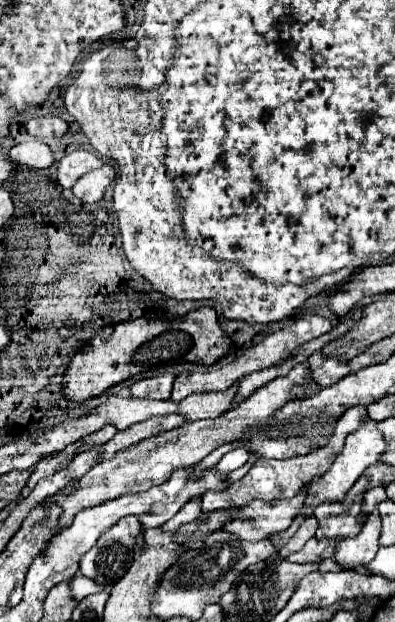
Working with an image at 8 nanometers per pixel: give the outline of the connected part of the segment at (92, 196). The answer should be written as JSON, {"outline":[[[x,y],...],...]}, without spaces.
{"outline":[[[102,165],[100,169],[94,169],[86,175],[82,175],[74,187],[72,193],[82,199],[84,203],[98,203],[106,191],[106,187],[112,183],[112,179],[116,177],[116,171],[112,165]]]}

